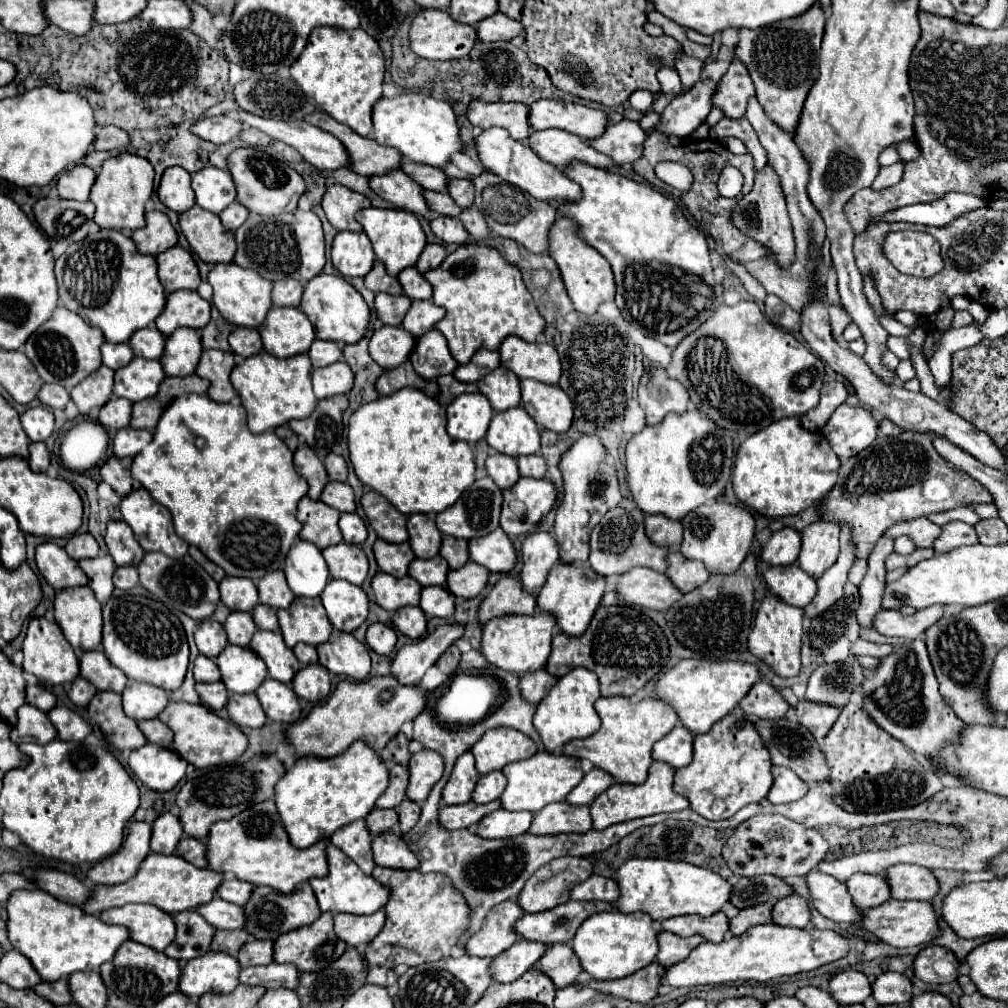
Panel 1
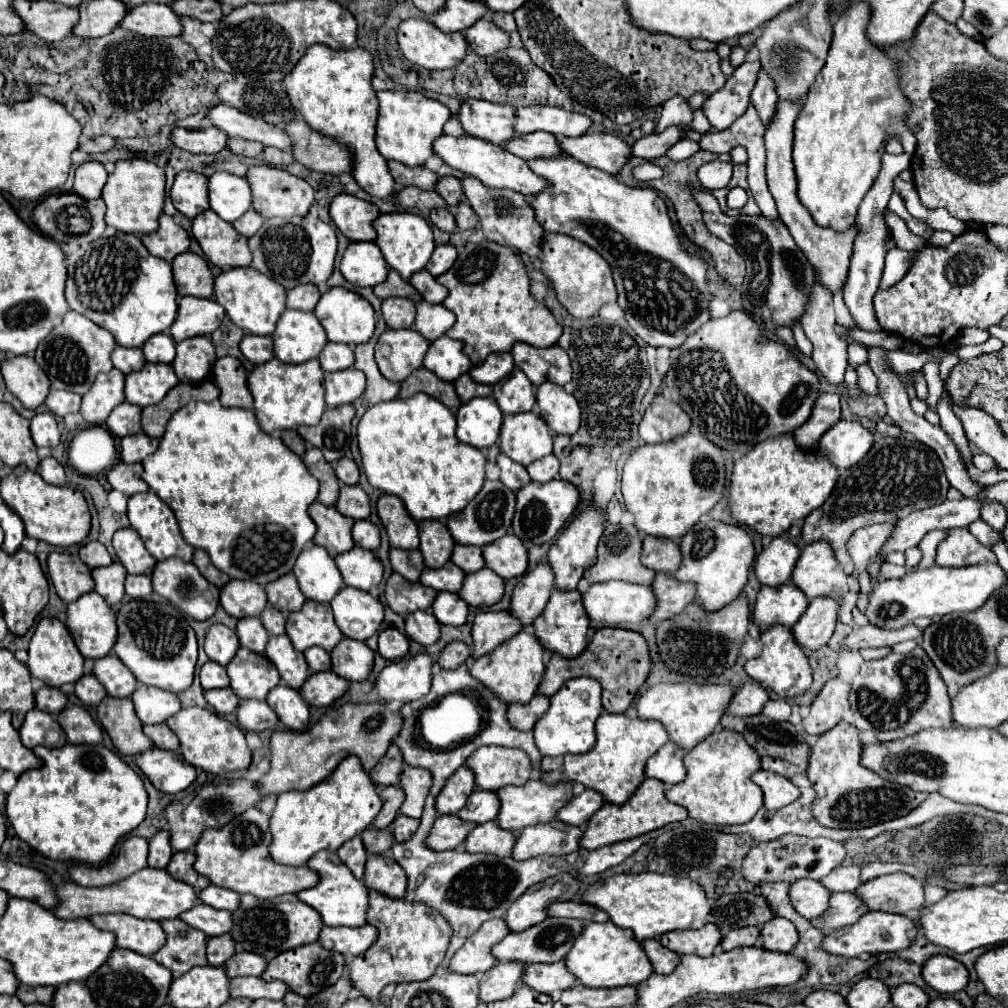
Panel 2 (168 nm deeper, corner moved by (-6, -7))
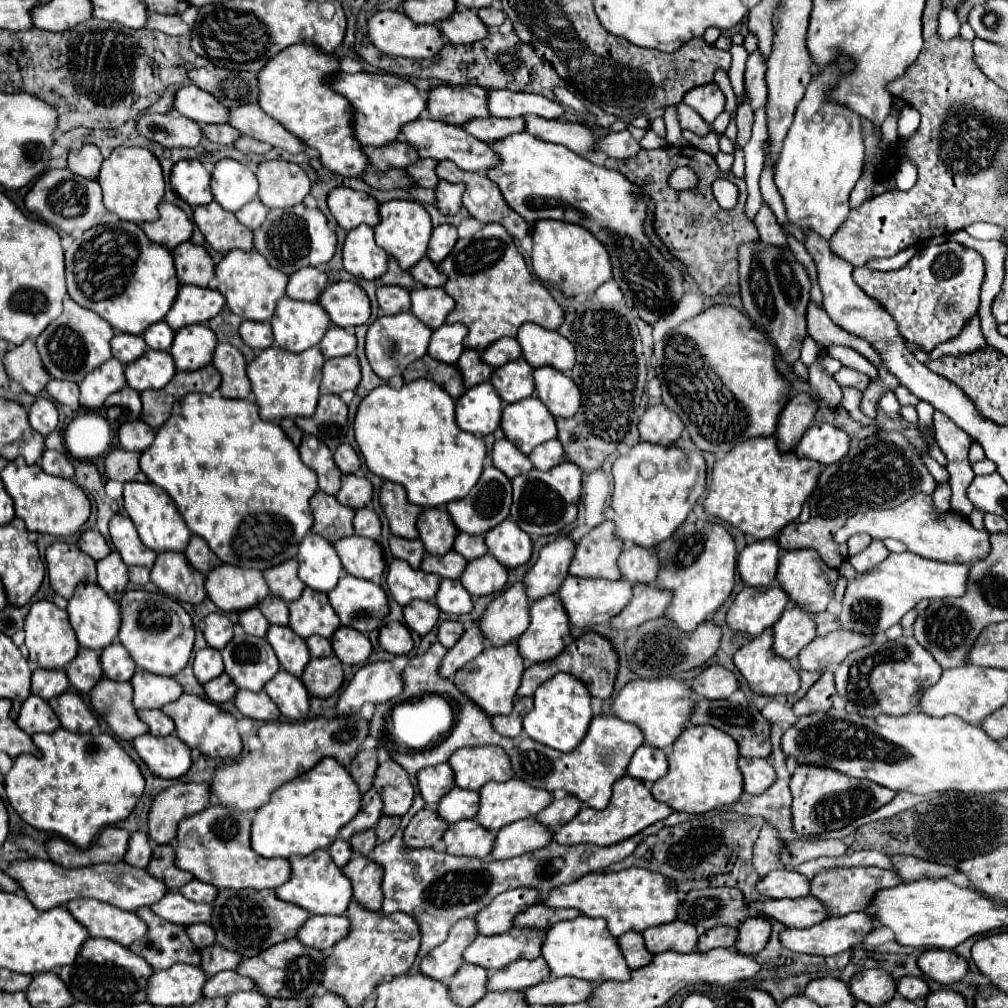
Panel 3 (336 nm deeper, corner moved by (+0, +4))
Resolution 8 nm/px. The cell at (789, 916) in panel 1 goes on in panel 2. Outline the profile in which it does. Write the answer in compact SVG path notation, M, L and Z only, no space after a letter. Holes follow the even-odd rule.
M771 918L761 928L761 944L759 948L771 952L789 952L797 942L795 926L785 918Z

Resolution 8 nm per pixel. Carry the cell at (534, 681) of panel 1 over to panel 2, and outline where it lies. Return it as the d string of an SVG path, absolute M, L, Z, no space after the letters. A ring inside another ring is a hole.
M537 694L537 696L535 696L529 704L525 704L525 706L521 706L521 704L509 706L509 708L507 708L507 720L509 720L509 724L511 724L513 728L523 730L523 732L529 732L547 708L549 708L549 698Z

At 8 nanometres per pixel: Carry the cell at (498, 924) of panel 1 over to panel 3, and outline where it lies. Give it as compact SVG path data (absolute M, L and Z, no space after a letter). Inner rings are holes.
M461 919L455 923L455 927L451 927L449 937L421 961L421 971L433 979L447 983L463 965L463 951L475 941L475 937L475 919Z

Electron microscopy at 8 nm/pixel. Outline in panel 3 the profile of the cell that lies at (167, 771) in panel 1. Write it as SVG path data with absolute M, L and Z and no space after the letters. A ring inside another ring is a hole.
M145 733L133 741L133 747L155 777L179 779L191 767L189 747L175 735L153 737Z

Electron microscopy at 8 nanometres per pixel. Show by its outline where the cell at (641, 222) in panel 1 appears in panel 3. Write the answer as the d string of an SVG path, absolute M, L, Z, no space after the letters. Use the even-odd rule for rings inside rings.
M529 133L509 135L499 143L491 143L491 147L501 155L503 163L489 169L487 177L501 187L509 207L519 211L527 223L557 219L585 227L605 245L611 257L613 279L631 311L649 325L673 313L685 295L683 271L673 269L647 237L643 229L647 209L641 189L633 181L619 171L593 165L563 145L535 139Z

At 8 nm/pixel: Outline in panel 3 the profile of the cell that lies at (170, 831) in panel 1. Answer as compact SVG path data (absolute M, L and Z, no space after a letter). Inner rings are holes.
M143 831L133 833L131 841L129 841L129 849L127 849L125 861L135 865L135 867L147 867L149 861L151 861L151 855L153 855L153 849L151 849L149 835L143 833Z

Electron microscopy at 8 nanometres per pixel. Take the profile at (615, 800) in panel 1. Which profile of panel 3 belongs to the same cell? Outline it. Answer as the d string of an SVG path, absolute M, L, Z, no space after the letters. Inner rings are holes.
M621 777L619 781L613 783L613 797L609 801L609 805L605 809L591 809L591 807L583 807L569 823L565 823L563 827L559 827L553 835L553 839L557 843L563 845L579 845L579 843L595 843L595 845L611 845L611 843L619 843L639 831L643 831L645 827L649 827L655 821L661 821L665 817L669 817L673 813L673 809L667 803L657 801L651 791L649 785L635 779L635 777Z

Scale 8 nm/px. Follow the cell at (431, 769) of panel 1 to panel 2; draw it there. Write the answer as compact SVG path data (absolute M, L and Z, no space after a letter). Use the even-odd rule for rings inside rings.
M403 766L399 776L399 788L405 792L405 802L401 804L399 812L409 818L421 818L429 786L431 786L431 774L427 770Z

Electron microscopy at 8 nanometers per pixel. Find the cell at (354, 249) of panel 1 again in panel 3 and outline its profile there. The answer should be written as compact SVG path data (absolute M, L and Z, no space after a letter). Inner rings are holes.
M359 225L347 233L343 265L357 279L379 279L387 271L387 259L387 253L377 247L371 227Z

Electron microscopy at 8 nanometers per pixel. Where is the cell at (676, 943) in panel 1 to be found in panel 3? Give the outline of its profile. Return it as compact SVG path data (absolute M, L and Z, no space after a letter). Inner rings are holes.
M629 931L625 935L619 937L619 945L621 945L621 951L627 959L627 965L631 969L639 969L639 967L645 967L647 963L653 961L653 953L645 947L645 941L643 941L643 935L637 933L637 931Z

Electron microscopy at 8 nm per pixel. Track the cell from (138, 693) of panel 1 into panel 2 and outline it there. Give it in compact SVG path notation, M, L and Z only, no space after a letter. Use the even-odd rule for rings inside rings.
M139 684L131 696L135 704L135 712L143 724L159 724L165 722L169 716L181 710L181 700L177 694Z

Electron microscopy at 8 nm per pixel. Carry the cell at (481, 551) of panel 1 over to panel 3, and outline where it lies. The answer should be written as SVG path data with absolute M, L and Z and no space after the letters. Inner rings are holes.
M505 519L499 527L493 527L485 533L485 545L489 553L503 563L505 567L525 565L531 557L531 539L525 531L519 529L517 523Z

